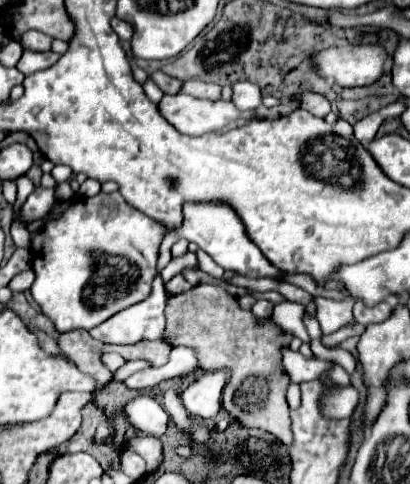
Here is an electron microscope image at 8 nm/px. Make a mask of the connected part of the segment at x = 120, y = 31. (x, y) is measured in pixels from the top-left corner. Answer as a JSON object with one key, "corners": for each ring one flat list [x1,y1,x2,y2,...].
{"corners":[[113,18,111,24,113,24,113,28,117,28,117,36,119,36,121,40,131,40,133,28,131,28,127,22,121,22,119,18]]}

